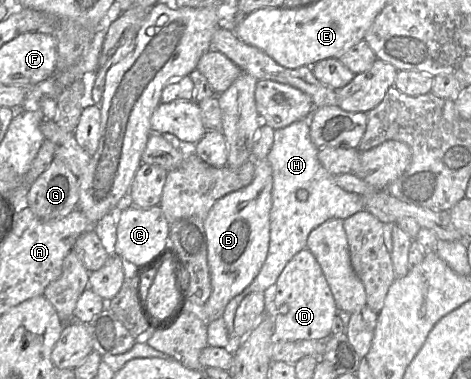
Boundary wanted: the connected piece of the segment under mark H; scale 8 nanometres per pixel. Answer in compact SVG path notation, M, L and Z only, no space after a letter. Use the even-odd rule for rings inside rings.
M309 119L295 121L274 131L274 141L267 156L273 175L269 250L258 275L243 290L244 298L254 292L264 293L275 285L287 263L306 248L308 235L313 229L329 219L345 220L364 210L363 197L345 191L336 184L335 176L319 162L318 151L311 140ZM299 189L309 192L307 200L300 201L297 198Z

